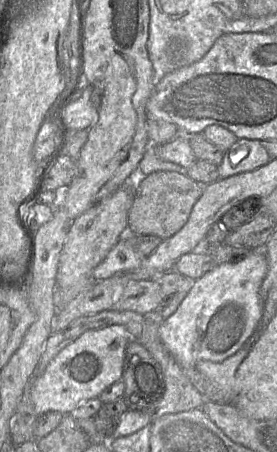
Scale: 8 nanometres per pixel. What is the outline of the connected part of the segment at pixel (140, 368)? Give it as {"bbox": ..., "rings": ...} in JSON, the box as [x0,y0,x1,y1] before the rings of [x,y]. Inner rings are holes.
{"bbox":[121,340,165,411],"rings":[[[138,340],[126,346],[121,381],[125,384],[123,400],[132,411],[147,410],[165,392],[160,364]]]}

